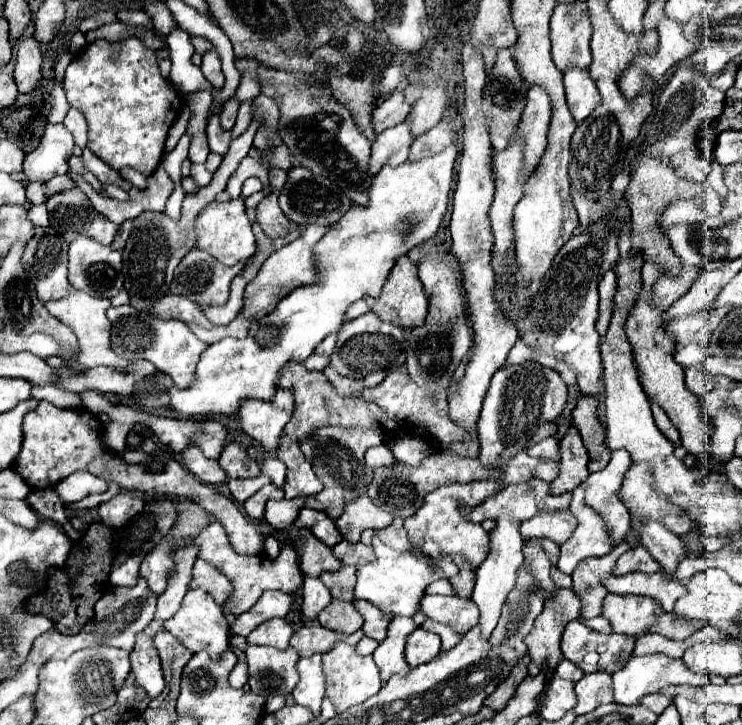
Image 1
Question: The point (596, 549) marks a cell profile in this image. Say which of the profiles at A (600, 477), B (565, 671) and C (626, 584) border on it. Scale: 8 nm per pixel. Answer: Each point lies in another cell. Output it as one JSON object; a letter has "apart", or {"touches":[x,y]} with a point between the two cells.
{"A":{"touches":[597,515]},"B":"apart","C":"apart"}

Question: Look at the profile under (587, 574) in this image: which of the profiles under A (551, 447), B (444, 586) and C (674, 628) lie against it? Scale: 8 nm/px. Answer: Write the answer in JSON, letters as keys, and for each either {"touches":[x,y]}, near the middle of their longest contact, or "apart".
{"A":"apart","B":"apart","C":{"touches":[602,604]}}

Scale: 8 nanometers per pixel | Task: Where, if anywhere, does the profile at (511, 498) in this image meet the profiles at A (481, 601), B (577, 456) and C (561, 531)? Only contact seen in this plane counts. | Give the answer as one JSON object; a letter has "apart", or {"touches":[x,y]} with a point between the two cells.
{"A":{"touches":[510,516]},"B":{"touches":[555,494]},"C":{"touches":[544,511]}}

